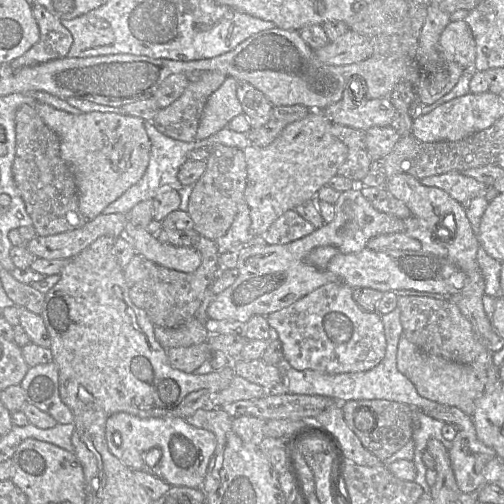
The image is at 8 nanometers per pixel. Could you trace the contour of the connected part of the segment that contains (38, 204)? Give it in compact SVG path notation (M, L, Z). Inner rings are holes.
M28 104L16 112L16 152L12 175L25 203L38 236L50 236L82 227L88 219L78 206L78 191L74 175L60 154L58 135Z

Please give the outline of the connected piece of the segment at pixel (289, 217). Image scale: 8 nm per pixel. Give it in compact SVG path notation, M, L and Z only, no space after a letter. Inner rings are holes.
M288 210L275 218L260 237L269 245L287 244L303 238L316 228L293 210Z

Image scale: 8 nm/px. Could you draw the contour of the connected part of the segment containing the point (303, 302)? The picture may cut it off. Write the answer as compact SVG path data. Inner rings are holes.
M330 281L266 316L281 342L285 367L334 375L366 371L382 360L386 340L380 315L360 309L352 299L351 289L338 281Z

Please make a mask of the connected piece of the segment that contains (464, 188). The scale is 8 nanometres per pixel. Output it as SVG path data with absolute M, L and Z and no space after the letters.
M460 172L429 176L419 180L426 187L438 188L446 192L455 201L465 204L478 196L485 196L487 188L478 180L462 175Z

